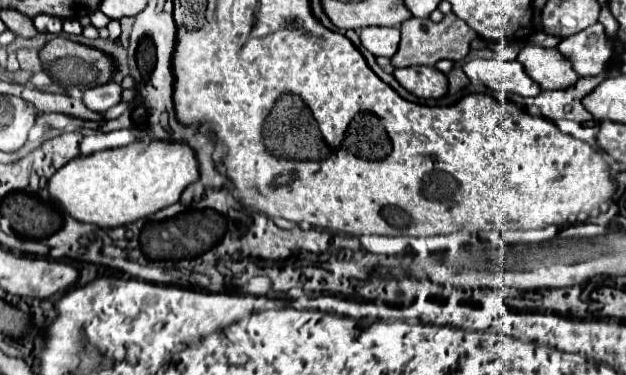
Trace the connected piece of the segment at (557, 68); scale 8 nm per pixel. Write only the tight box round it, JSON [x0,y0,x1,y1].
[517,46,577,90]

